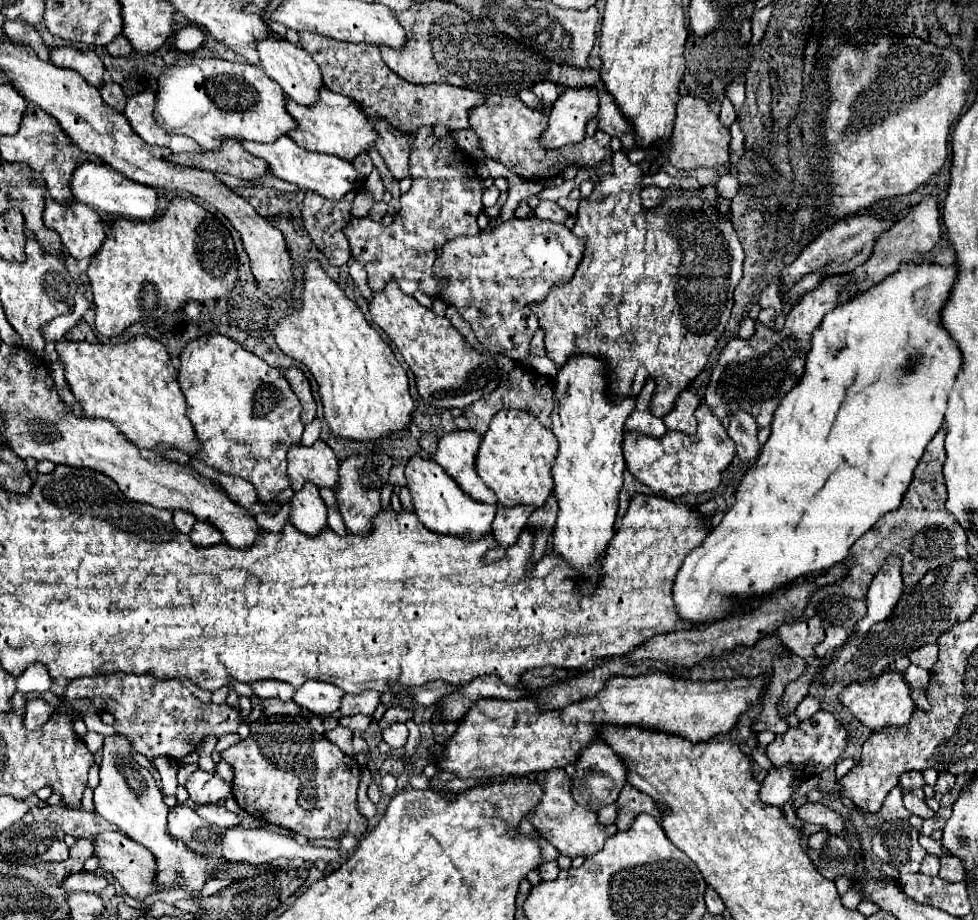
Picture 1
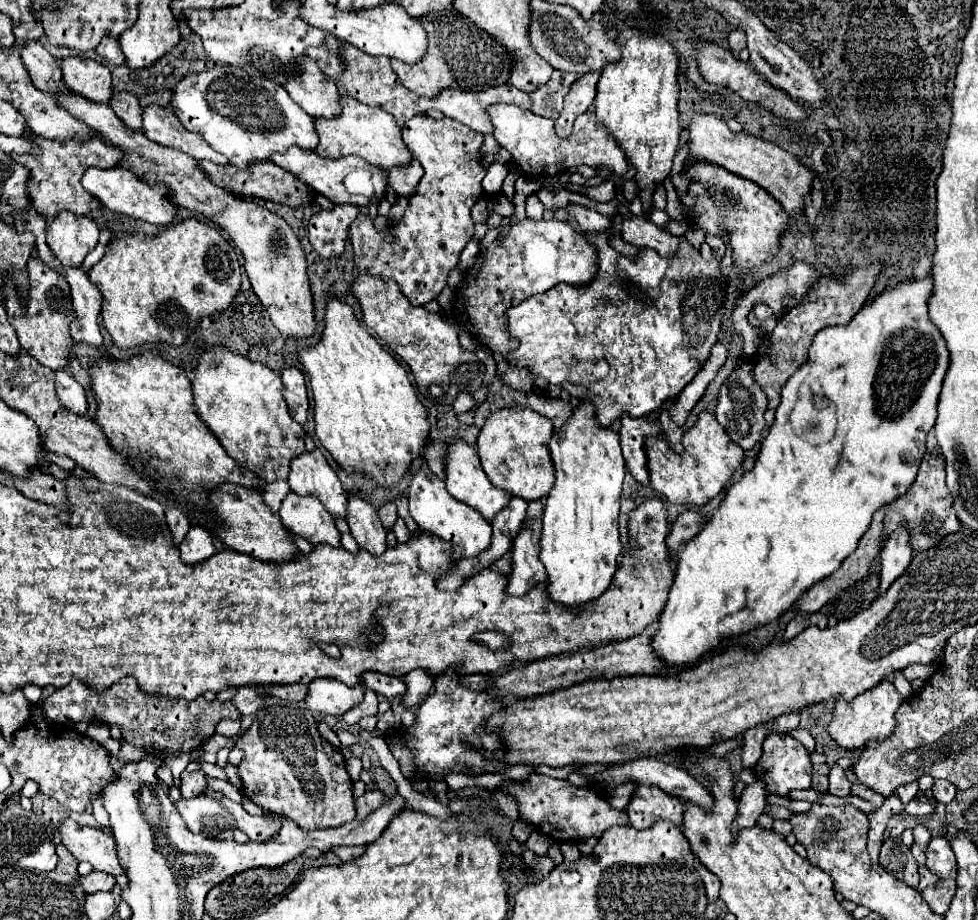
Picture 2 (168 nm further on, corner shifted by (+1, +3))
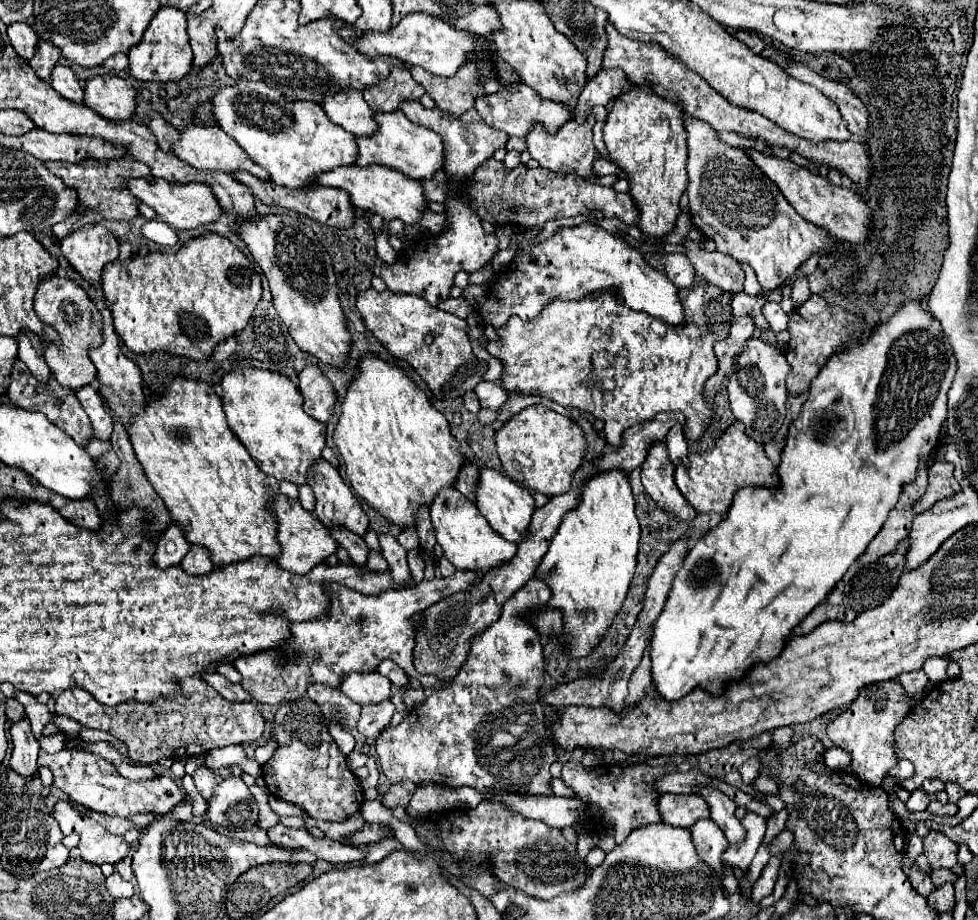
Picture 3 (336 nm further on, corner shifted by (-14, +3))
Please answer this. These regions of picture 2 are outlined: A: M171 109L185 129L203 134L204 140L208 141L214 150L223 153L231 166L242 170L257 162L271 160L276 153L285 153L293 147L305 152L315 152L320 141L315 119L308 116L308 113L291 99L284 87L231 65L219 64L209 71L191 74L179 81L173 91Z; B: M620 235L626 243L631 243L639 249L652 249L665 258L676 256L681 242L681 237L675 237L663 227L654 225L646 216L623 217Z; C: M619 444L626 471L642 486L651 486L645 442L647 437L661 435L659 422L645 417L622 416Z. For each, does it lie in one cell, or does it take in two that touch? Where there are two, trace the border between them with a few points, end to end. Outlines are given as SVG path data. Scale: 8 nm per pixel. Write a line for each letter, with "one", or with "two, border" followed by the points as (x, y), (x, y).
A: one
B: one
C: one

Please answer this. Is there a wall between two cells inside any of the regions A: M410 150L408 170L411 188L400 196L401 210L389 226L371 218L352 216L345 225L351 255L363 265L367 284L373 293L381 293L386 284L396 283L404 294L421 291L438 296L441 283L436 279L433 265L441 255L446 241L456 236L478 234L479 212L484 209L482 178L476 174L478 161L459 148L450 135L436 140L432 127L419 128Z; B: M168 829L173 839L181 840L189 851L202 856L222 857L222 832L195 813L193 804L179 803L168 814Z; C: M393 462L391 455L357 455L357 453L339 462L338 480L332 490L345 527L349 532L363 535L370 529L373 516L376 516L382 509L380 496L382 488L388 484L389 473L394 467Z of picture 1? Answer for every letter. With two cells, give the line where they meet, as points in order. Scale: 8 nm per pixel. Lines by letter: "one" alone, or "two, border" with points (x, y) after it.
A: one
B: one
C: one

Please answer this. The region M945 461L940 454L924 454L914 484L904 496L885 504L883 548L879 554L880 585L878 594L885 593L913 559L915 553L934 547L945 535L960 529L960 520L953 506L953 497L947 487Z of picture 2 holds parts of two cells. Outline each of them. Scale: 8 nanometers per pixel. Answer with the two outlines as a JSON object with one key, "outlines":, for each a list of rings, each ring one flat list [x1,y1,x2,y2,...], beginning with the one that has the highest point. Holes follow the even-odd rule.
{"outlines":[[[924,454,918,468,914,484,908,488,904,496,892,503,885,504,883,540,895,531,902,522,908,526,911,545,915,553,934,547,945,535,960,529,960,520,953,506,953,497,947,487,945,461,940,454]],[[902,522,895,531,889,533,889,537,884,540,883,548,879,554,878,560,881,569,879,570,878,594,885,593,894,580,906,571,914,554,908,526]]]}

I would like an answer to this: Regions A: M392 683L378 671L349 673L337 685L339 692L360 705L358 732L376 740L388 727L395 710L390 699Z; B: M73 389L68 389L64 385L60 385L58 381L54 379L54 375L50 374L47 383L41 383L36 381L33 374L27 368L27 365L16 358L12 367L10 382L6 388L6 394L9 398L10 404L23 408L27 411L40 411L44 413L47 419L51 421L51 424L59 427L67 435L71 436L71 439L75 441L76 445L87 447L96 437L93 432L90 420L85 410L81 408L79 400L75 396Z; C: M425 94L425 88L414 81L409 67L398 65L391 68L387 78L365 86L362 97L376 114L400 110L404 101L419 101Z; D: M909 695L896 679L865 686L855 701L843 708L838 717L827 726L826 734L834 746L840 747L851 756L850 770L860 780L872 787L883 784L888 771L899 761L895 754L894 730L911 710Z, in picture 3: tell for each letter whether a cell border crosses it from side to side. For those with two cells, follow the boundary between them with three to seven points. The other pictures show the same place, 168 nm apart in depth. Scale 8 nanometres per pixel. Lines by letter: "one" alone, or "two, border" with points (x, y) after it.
A: two, border (389, 698), (373, 704), (366, 704), (362, 708)
B: one
C: one
D: one

